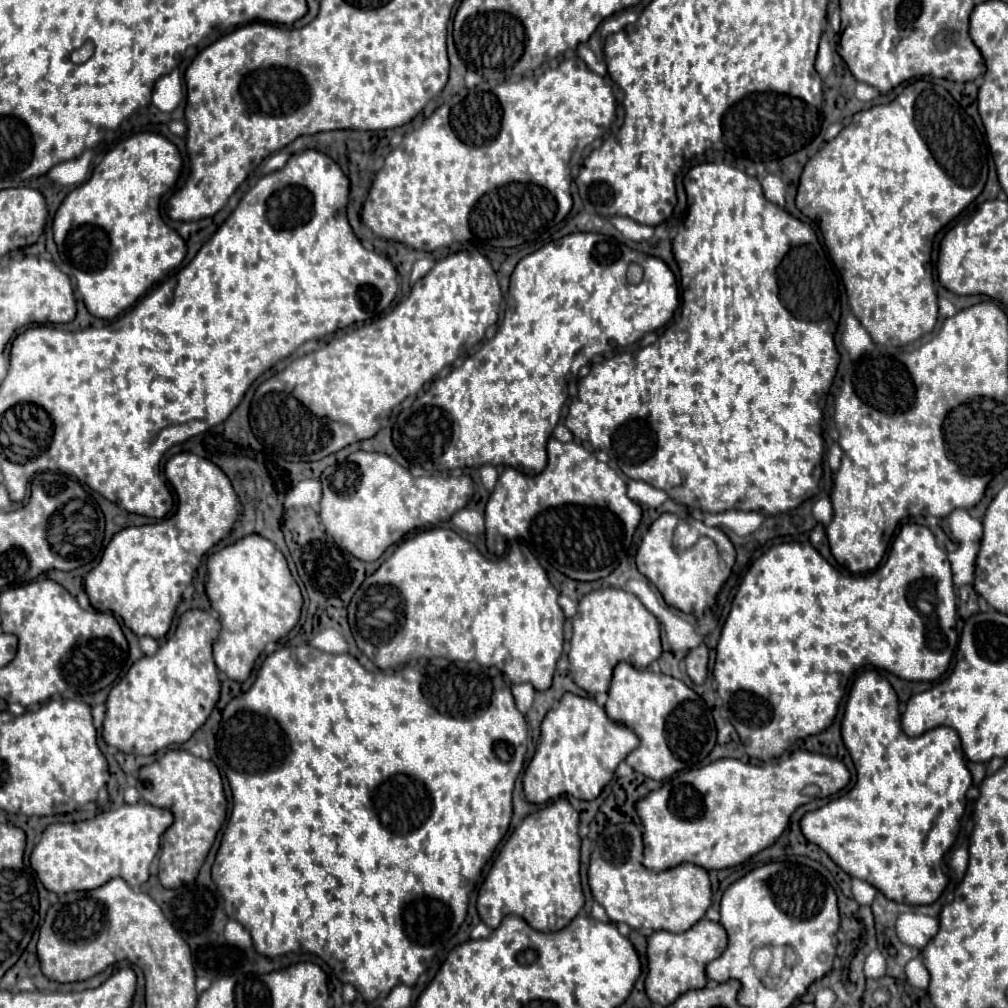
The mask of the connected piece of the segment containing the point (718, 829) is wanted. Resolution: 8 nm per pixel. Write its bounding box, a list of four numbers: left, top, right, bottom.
[636,750,850,872]

